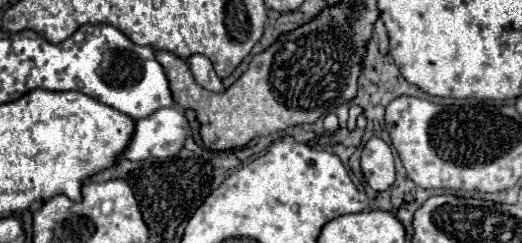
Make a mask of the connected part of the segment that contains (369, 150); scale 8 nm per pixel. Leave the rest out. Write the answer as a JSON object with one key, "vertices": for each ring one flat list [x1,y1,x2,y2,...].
{"vertices":[[378,137,370,139,362,151,362,173,374,191,388,191,394,183,392,149]]}

